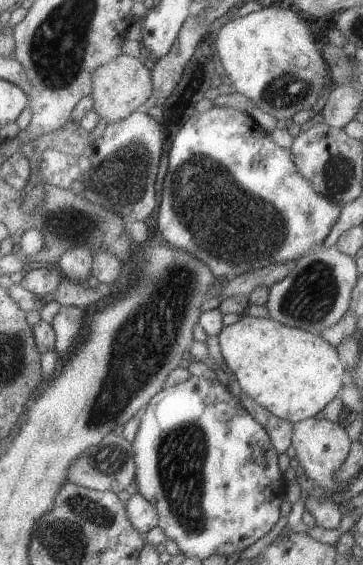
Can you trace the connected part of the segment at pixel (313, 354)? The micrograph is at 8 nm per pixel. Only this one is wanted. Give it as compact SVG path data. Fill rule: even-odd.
M243 315L233 324L223 326L217 339L225 361L224 368L236 377L241 393L245 393L245 397L261 405L261 408L269 411L274 417L288 423L293 424L314 417L337 396L337 392L345 384L346 373L336 349L317 334L286 327L270 318Z

